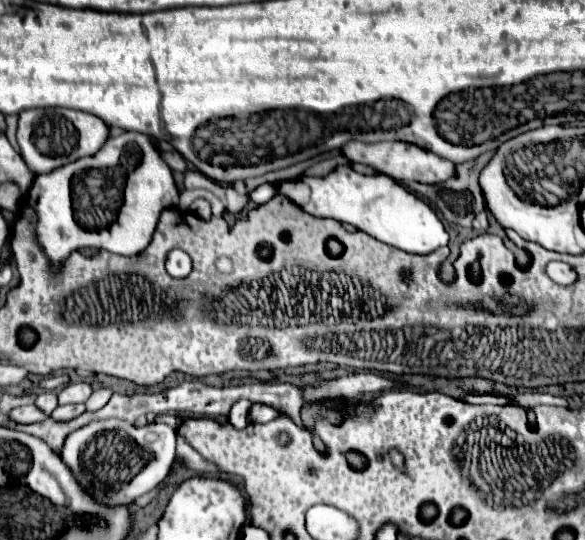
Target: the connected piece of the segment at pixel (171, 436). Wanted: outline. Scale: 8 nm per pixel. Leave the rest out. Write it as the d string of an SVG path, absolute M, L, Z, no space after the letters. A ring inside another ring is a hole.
M98 420L72 432L70 438L66 438L60 456L90 496L116 508L130 506L138 496L154 490L168 476L174 464L174 448L176 430L168 424L154 422L136 428L122 420Z

